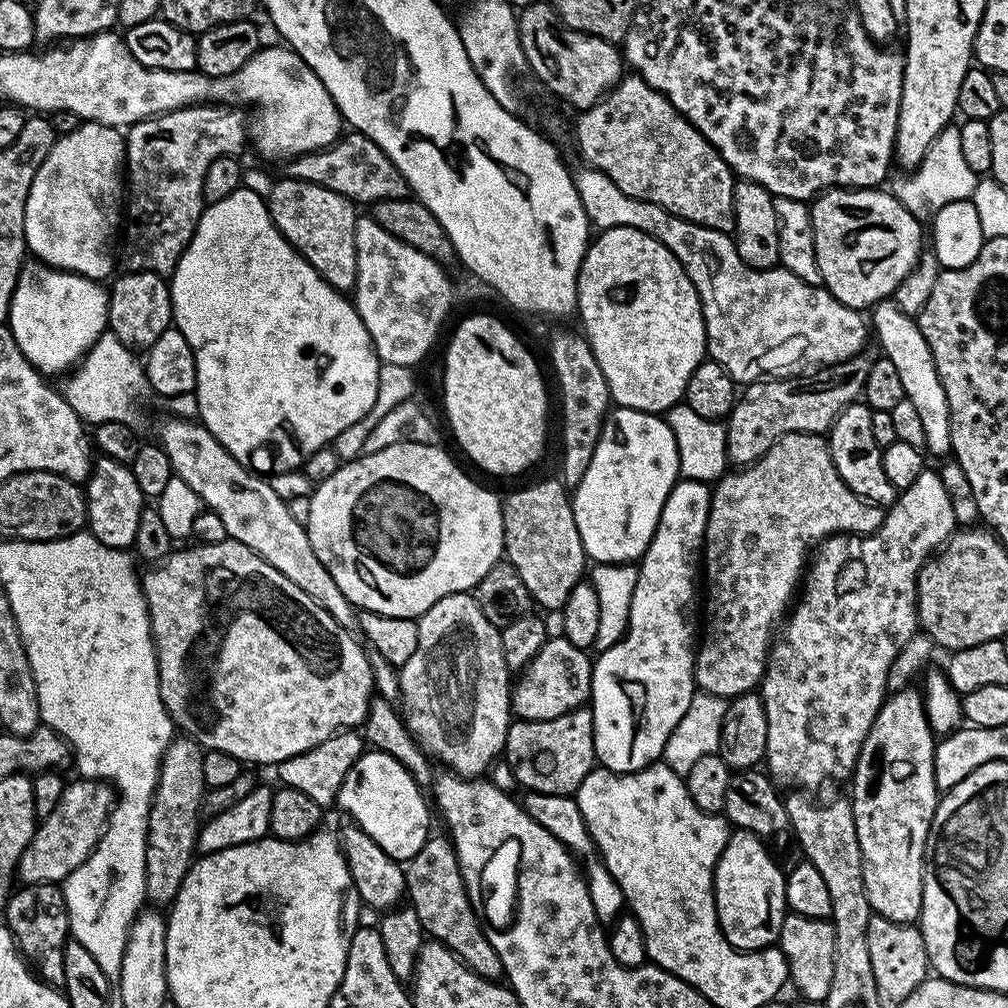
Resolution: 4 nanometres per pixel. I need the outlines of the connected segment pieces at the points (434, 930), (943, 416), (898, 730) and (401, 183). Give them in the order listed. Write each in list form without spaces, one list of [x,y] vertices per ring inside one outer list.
[[[444,834],[430,835],[422,850],[410,858],[403,869],[407,903],[418,914],[418,922],[422,922],[425,933],[433,941],[445,944],[466,967],[474,970],[474,974],[499,981],[504,976],[502,958],[498,958],[498,950],[490,946],[472,907],[451,839]]]
[[[895,299],[881,300],[871,309],[870,328],[874,340],[880,343],[883,359],[894,362],[898,374],[902,377],[904,398],[915,406],[922,417],[922,430],[926,433],[924,448],[936,456],[947,457],[952,450],[950,438],[950,406],[946,398],[946,390],[942,390],[942,382],[938,378],[938,370],[934,366],[934,354],[930,354],[930,346],[926,346],[926,338],[922,334],[919,323],[899,308]]]
[[[909,686],[893,691],[885,699],[884,705],[878,710],[874,718],[874,726],[870,726],[870,734],[858,754],[856,771],[852,773],[850,787],[850,799],[852,813],[854,814],[854,826],[858,830],[858,842],[862,850],[862,870],[864,871],[864,885],[866,886],[866,898],[875,915],[882,918],[890,918],[890,922],[902,922],[903,924],[916,924],[920,919],[922,910],[922,898],[924,897],[924,847],[928,845],[928,831],[932,825],[932,815],[936,813],[938,803],[938,789],[934,778],[934,754],[936,753],[937,737],[932,731],[932,724],[928,720],[928,711],[924,709],[924,698],[915,687]]]
[[[355,130],[349,133],[349,136],[348,133],[341,135],[328,148],[292,157],[286,164],[287,175],[293,180],[314,182],[314,186],[326,186],[326,190],[334,190],[334,194],[342,194],[348,200],[361,205],[364,203],[365,206],[371,206],[377,200],[409,195],[406,178],[398,170],[398,166],[390,162],[388,155],[370,137]]]

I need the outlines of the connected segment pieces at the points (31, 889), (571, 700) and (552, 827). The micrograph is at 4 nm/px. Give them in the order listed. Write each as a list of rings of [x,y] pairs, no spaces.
[[[59,883],[24,884],[17,887],[8,898],[8,906],[3,909],[6,927],[16,938],[16,946],[21,956],[34,969],[35,975],[45,984],[60,990],[64,987],[64,951],[70,939],[68,931],[68,911],[63,887]]]
[[[563,634],[553,635],[542,646],[538,654],[529,662],[524,671],[519,673],[520,680],[511,685],[512,716],[522,720],[553,720],[567,712],[573,712],[576,708],[585,707],[592,695],[592,666],[593,657],[585,649],[574,646]]]
[[[528,792],[525,797],[525,800],[522,800],[523,807],[529,810],[544,808],[544,816],[542,815],[544,828],[550,830],[550,834],[554,834],[554,838],[558,838],[558,842],[562,842],[573,857],[588,856],[585,858],[584,864],[582,860],[582,872],[588,882],[590,902],[594,902],[594,914],[598,914],[600,923],[605,926],[615,924],[617,916],[621,915],[626,908],[624,895],[614,874],[610,874],[610,870],[597,855],[596,843],[592,841],[592,836],[588,832],[588,827],[578,810],[575,799],[571,795],[547,796],[541,792]]]

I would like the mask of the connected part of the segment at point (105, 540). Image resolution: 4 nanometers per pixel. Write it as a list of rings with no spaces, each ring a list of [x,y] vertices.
[[[97,459],[92,475],[86,481],[86,495],[88,497],[87,531],[108,548],[131,549],[135,545],[138,534],[138,518],[142,518],[142,510],[146,506],[146,498],[142,490],[138,490],[138,482],[134,482],[131,467],[119,464],[116,460]]]

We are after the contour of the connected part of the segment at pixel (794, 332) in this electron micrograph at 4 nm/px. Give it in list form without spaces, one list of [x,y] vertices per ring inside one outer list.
[[[587,166],[581,167],[581,172],[575,173],[574,179],[576,189],[582,198],[582,206],[588,215],[588,223],[593,229],[603,230],[606,228],[633,228],[634,230],[642,230],[646,234],[650,234],[658,242],[662,242],[662,246],[666,246],[674,254],[674,258],[678,258],[678,262],[682,262],[682,270],[686,270],[686,274],[690,278],[690,282],[694,282],[694,290],[700,299],[702,306],[702,314],[704,315],[704,325],[706,326],[706,338],[708,339],[707,355],[718,361],[726,374],[730,374],[737,385],[747,386],[755,384],[757,380],[765,378],[787,378],[790,376],[798,376],[807,373],[809,369],[819,370],[830,364],[841,364],[846,362],[852,356],[859,356],[865,351],[864,339],[869,339],[870,328],[857,309],[846,306],[842,302],[838,302],[838,298],[834,298],[834,294],[830,294],[828,289],[820,284],[807,284],[802,282],[802,278],[798,278],[798,274],[790,274],[790,270],[786,270],[782,266],[767,268],[766,270],[758,270],[746,266],[746,262],[742,262],[742,258],[738,258],[738,250],[736,249],[736,241],[727,232],[719,232],[718,230],[710,230],[701,224],[695,224],[689,220],[683,220],[681,216],[672,216],[662,206],[651,204],[645,200],[638,198],[630,198],[630,194],[622,194],[622,190],[618,190],[618,186],[614,186],[614,182],[610,182],[610,178],[606,178],[606,174],[602,174],[596,168]]]

